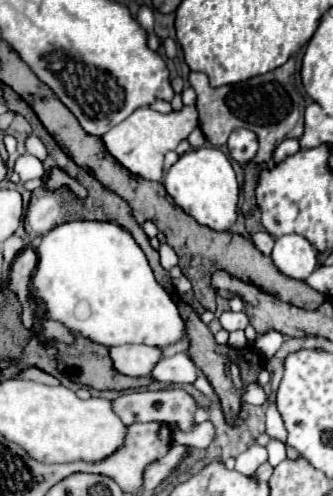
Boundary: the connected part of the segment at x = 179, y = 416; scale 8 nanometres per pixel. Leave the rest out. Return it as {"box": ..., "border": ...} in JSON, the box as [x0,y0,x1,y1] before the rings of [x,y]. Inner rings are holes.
{"box":[111,388,197,432],"border":[[[181,388],[173,390],[135,390],[117,396],[111,400],[115,414],[123,424],[135,422],[161,422],[161,424],[179,424],[181,430],[189,432],[195,428],[193,412],[197,410],[195,400]]]}

